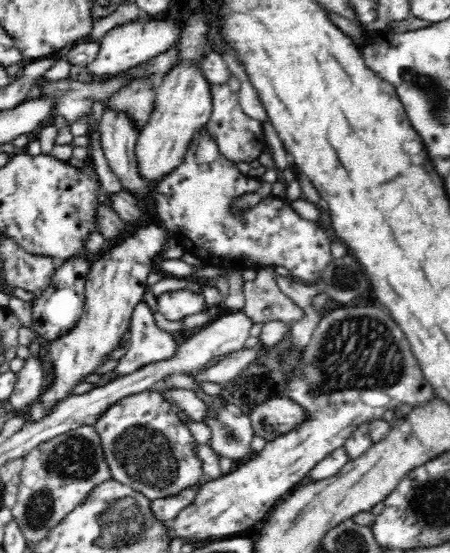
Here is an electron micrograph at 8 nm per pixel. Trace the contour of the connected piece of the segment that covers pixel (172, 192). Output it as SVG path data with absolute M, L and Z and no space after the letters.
M200 130L194 143L184 156L184 162L172 170L162 182L153 189L153 210L160 225L166 228L168 234L180 246L182 252L190 252L199 256L203 264L220 269L234 269L243 271L246 268L285 266L289 270L288 276L296 276L300 280L315 281L324 267L332 260L331 244L328 234L322 229L319 221L308 221L296 213L291 202L284 197L268 195L262 202L246 212L244 216L235 216L229 211L232 199L250 192L260 190L259 178L249 177L240 173L236 163L230 162L220 154L212 137L208 137L205 130Z

